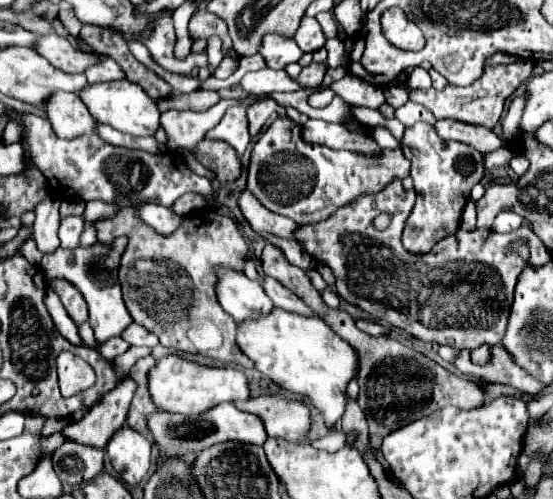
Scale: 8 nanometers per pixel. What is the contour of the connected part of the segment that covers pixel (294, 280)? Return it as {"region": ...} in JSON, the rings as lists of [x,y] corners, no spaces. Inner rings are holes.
{"region":[[[270,243],[262,251],[262,269],[268,277],[274,277],[286,289],[294,291],[294,295],[302,297],[302,301],[320,319],[324,319],[334,333],[344,337],[356,349],[358,363],[360,363],[360,369],[358,369],[358,385],[360,385],[358,405],[364,411],[366,421],[368,421],[370,447],[380,447],[382,439],[388,433],[396,431],[398,427],[404,427],[408,421],[416,421],[420,417],[426,417],[426,415],[430,415],[436,409],[442,409],[446,405],[454,405],[460,409],[472,409],[472,407],[480,407],[486,403],[486,395],[478,389],[478,385],[472,379],[448,373],[444,367],[440,367],[438,363],[434,363],[426,355],[422,355],[422,353],[418,353],[418,351],[414,351],[414,349],[410,349],[410,347],[406,347],[406,345],[402,345],[386,335],[370,337],[356,327],[354,319],[348,313],[344,313],[340,309],[336,309],[336,311],[328,309],[328,305],[320,297],[320,293],[312,285],[310,277],[302,269],[292,267],[286,261],[286,257],[282,255],[282,251]]]}

